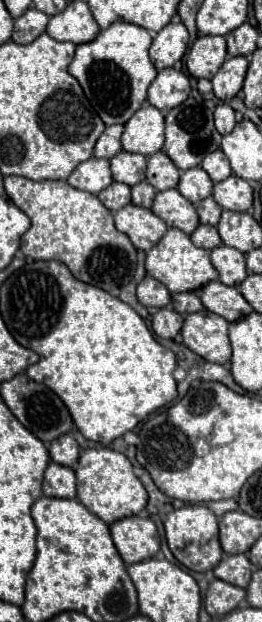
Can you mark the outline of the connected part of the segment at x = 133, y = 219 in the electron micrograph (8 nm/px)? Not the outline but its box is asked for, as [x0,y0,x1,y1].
[115,204,167,252]

